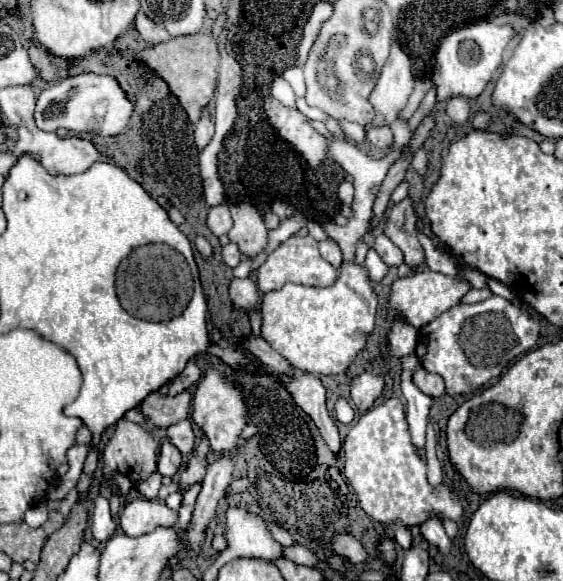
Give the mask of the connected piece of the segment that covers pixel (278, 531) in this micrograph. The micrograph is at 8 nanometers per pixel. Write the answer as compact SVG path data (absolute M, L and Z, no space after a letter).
M264 519L264 525L268 527L268 531L272 531L272 539L276 539L280 545L294 545L294 539L288 535L288 531L284 531L282 527L278 527L270 519Z

